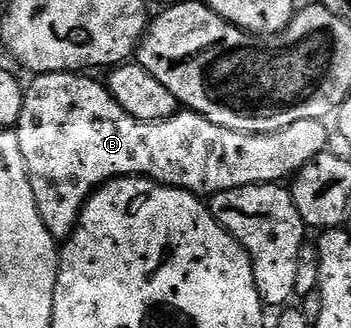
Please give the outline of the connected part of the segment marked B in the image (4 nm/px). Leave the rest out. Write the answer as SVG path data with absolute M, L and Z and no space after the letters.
M82 71L76 73L40 73L33 78L34 82L30 86L27 84L24 89L25 97L16 124L16 132L20 139L20 151L24 151L24 163L28 167L28 179L32 183L32 195L36 195L36 207L44 219L44 227L48 227L48 231L55 239L65 239L73 233L74 227L78 223L78 214L86 205L91 193L101 185L106 184L107 181L113 181L115 177L148 177L160 185L171 185L173 189L187 189L195 195L213 195L220 191L228 191L245 185L268 185L285 182L286 176L287 180L327 150L330 131L329 128L326 129L326 123L323 120L300 120L275 133L232 131L228 127L220 127L216 123L212 123L207 117L201 117L199 113L189 111L179 111L163 121L137 121L135 117L128 115L128 111L124 111L124 107L120 107L120 103L116 103L116 99L110 94L109 88L103 82L101 85L94 77L97 76L87 75Z

